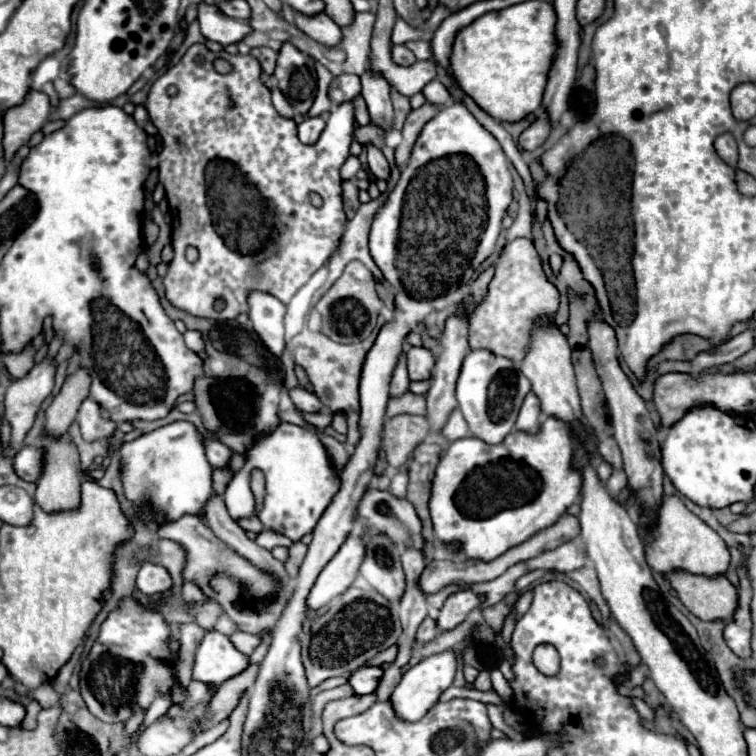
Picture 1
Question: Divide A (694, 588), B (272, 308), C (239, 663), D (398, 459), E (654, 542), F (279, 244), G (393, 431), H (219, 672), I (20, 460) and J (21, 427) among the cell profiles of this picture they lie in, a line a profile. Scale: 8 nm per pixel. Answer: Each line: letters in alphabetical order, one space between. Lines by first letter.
A
B
C H
D G
E
F
I
J

